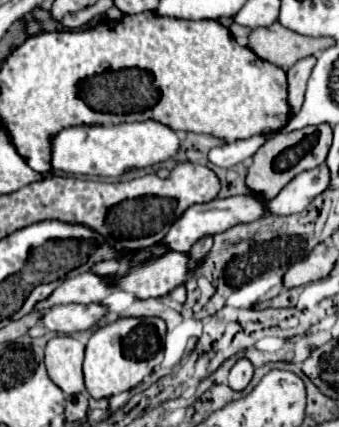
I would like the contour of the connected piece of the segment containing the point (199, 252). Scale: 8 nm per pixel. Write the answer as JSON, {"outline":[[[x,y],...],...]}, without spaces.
{"outline":[[[203,237],[201,241],[197,241],[197,243],[189,249],[189,253],[191,253],[191,257],[195,257],[195,261],[203,261],[203,257],[209,253],[211,245],[213,245],[213,237]]]}

